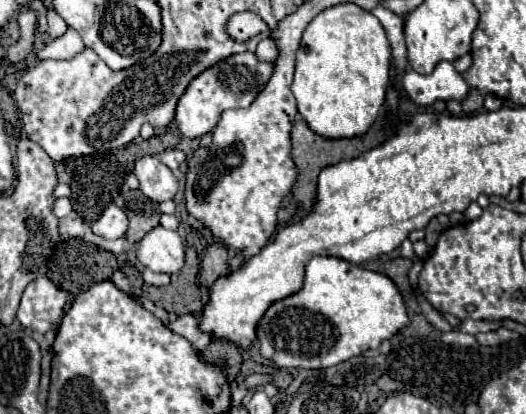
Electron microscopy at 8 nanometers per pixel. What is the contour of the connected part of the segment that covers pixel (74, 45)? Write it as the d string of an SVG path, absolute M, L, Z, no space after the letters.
M68 28L68 32L56 40L52 40L48 46L44 46L48 50L52 50L52 60L70 60L72 56L80 54L86 46L80 38L80 34L74 28Z

